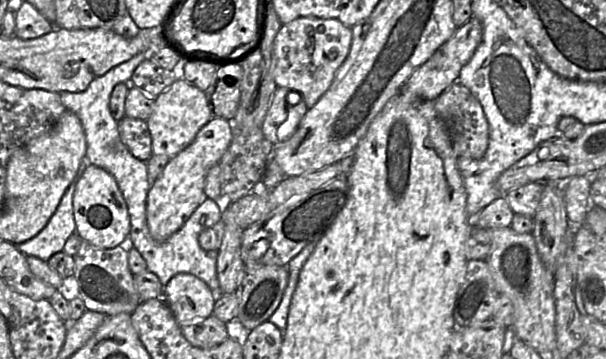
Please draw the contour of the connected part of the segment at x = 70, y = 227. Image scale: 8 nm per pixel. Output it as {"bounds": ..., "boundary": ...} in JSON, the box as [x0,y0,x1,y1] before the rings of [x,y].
{"bounds":[17,157,91,262],"boundary":[[[84,157],[74,180],[67,188],[46,226],[33,238],[17,244],[19,251],[26,256],[35,256],[47,262],[52,255],[63,251],[67,239],[76,232],[73,197],[77,182],[88,165],[91,163]]]}

